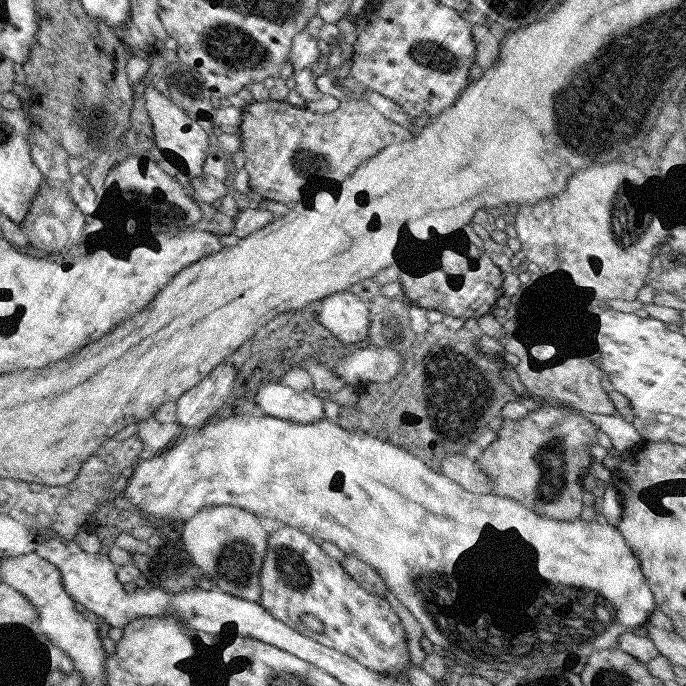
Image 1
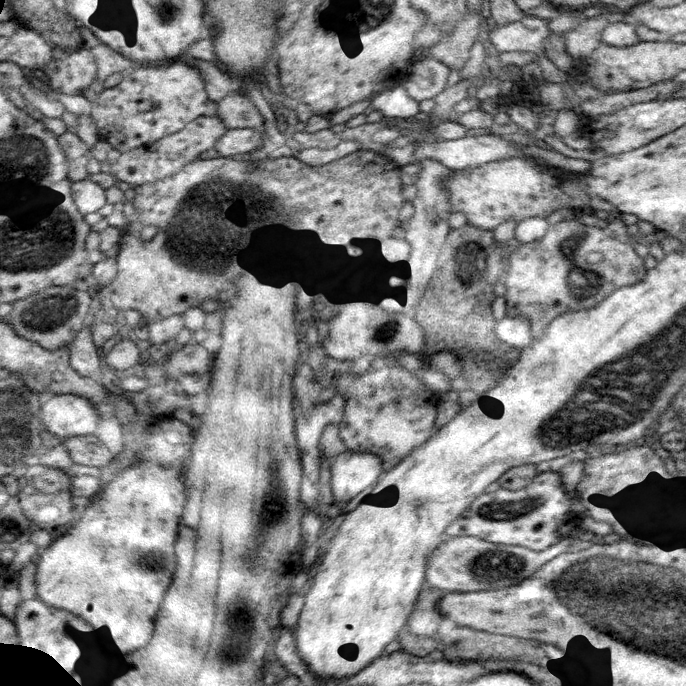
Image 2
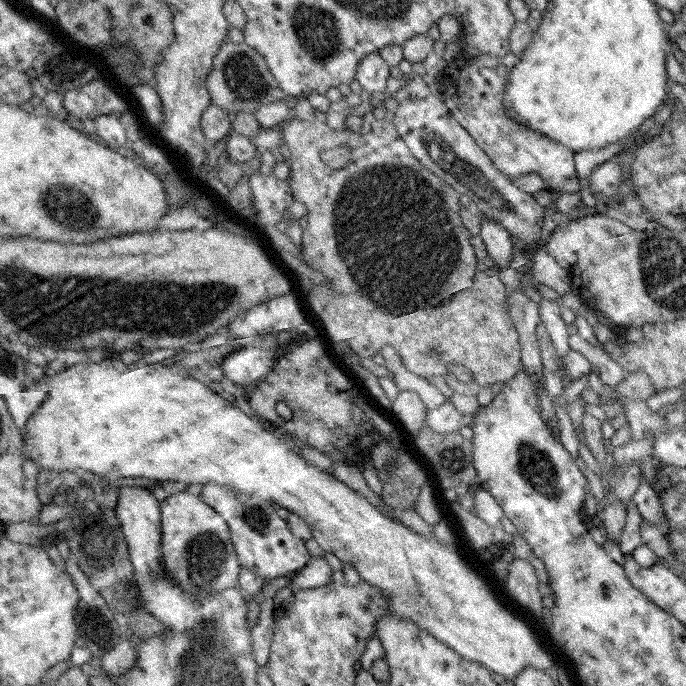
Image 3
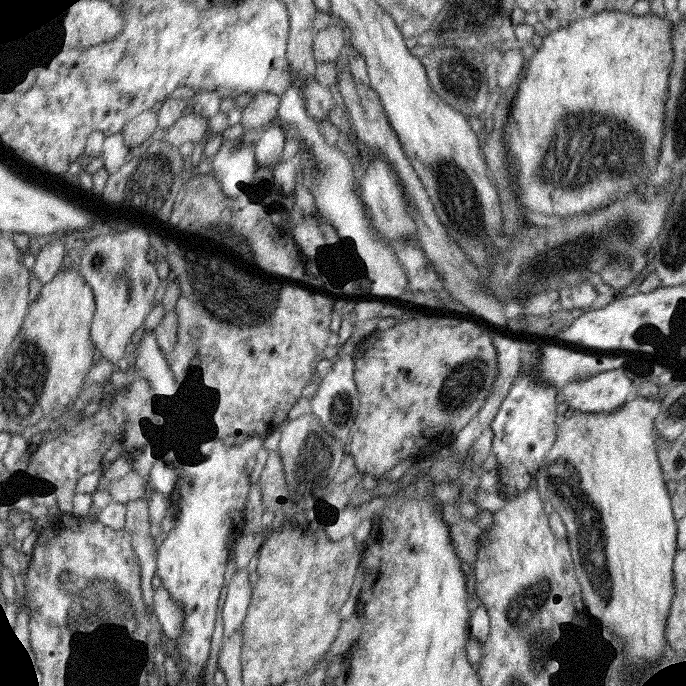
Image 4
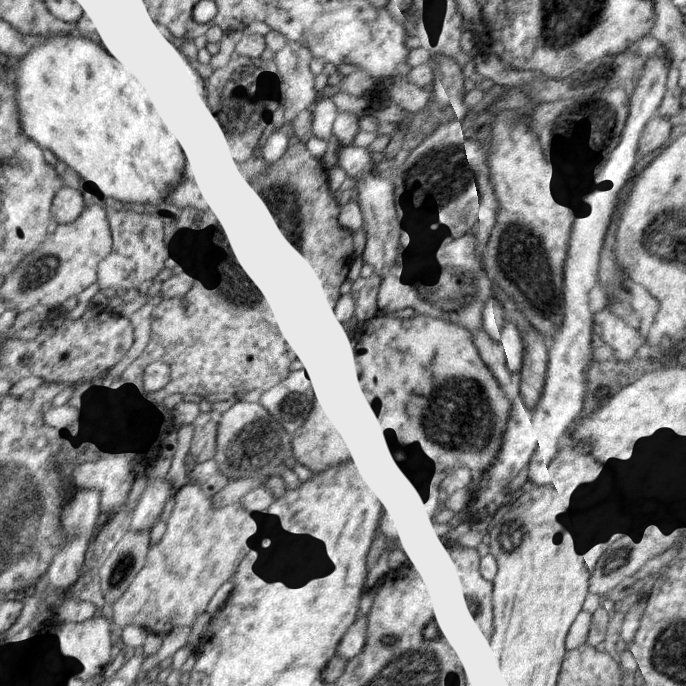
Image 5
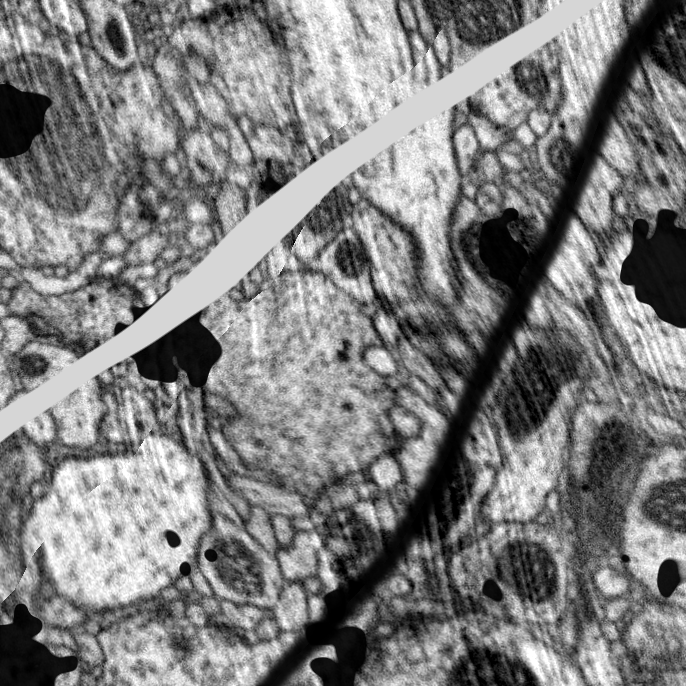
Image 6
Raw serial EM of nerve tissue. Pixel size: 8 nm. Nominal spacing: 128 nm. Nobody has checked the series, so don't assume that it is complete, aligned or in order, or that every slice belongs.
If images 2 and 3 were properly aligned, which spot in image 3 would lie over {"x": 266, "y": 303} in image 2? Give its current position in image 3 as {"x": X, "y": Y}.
{"x": 321, "y": 284}

